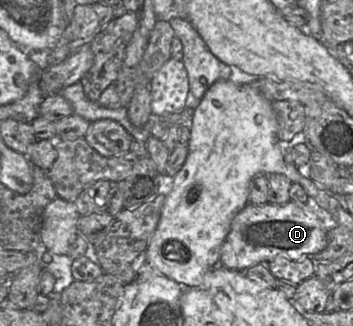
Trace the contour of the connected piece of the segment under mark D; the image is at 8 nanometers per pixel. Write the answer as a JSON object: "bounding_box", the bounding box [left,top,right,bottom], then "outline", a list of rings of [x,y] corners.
{"bounding_box":[220,201,334,271],"outline":[[[289,201],[278,205],[270,202],[254,205],[248,203],[232,220],[230,231],[226,236],[220,250],[220,265],[236,271],[245,271],[249,267],[274,260],[275,258],[287,258],[300,260],[322,251],[327,245],[327,233],[334,222],[333,217],[325,209],[310,202],[298,204]]]}

